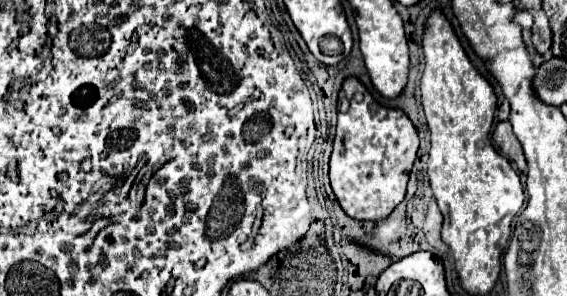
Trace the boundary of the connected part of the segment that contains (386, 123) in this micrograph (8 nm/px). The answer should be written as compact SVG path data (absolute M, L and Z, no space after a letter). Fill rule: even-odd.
M346 78L340 90L340 96L350 102L348 110L338 114L336 138L333 141L330 156L330 186L338 198L342 210L356 220L382 220L386 218L404 198L408 174L412 170L416 152L418 152L418 134L410 118L402 110L392 110L380 106L372 94L364 88L358 78Z

